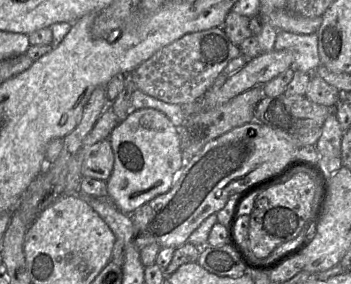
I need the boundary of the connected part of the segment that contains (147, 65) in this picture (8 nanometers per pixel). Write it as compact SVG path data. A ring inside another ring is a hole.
M223 27L189 33L159 49L133 72L137 89L170 104L191 105L200 100L228 63L241 55Z

